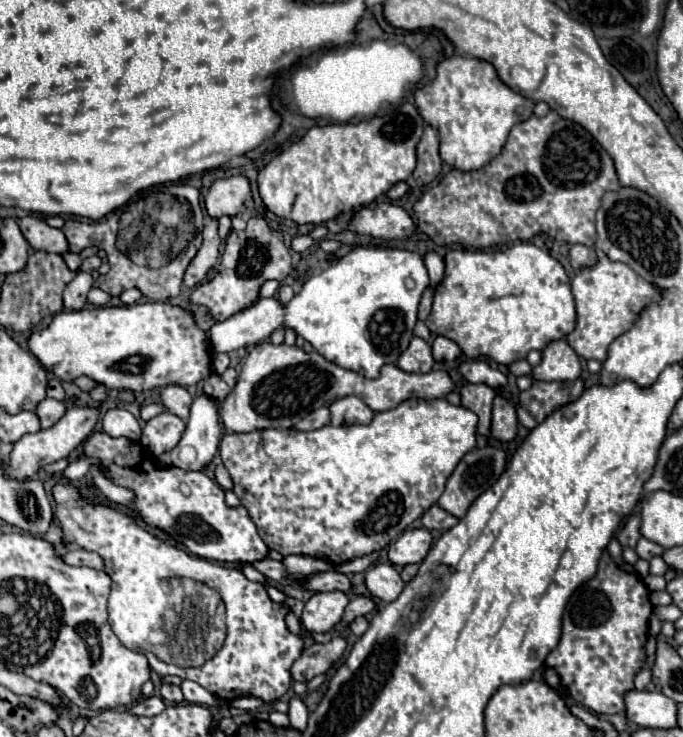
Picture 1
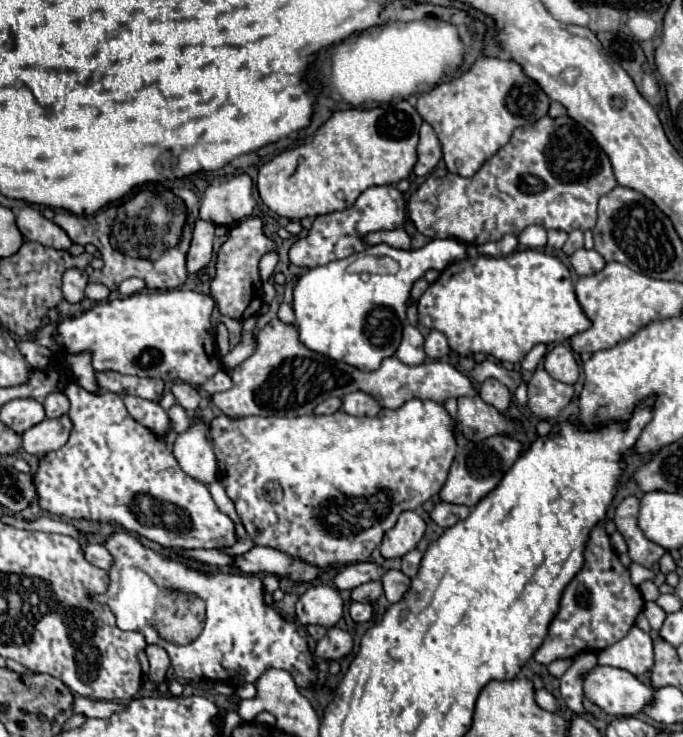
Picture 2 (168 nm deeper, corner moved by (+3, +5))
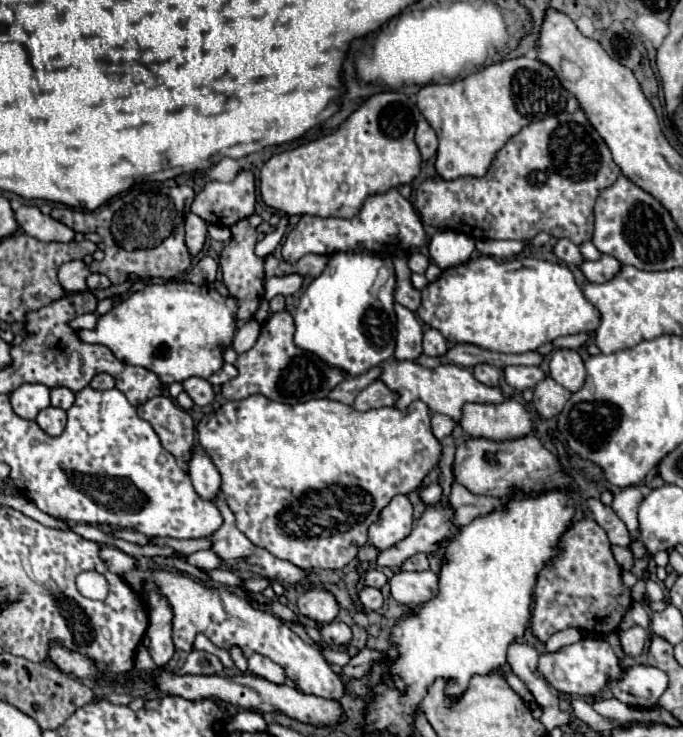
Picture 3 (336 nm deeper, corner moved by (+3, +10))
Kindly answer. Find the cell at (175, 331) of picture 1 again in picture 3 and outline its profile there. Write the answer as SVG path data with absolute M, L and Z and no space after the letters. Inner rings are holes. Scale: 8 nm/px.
M192 282L150 284L144 290L134 292L130 298L114 304L110 312L98 318L94 330L76 330L76 334L86 344L108 346L120 362L142 366L158 374L162 384L172 384L172 382L184 382L186 378L192 376L210 378L214 372L222 368L224 364L222 352L226 346L232 344L232 336L236 330L234 310L236 310L236 300L234 298L224 300L212 286L198 286Z

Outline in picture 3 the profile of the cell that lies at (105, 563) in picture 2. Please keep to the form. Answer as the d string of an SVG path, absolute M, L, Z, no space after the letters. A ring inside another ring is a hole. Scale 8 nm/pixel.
M102 546L100 548L100 558L106 562L106 566L110 568L110 572L122 576L126 570L132 570L136 566L134 558L124 554L122 550L114 548L114 546Z

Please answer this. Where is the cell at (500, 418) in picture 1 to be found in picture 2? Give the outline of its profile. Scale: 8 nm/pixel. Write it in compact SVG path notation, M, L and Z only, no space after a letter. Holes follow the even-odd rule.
M486 379L484 383L480 383L478 395L482 397L482 401L494 405L502 413L508 409L508 403L512 399L512 393L498 379Z

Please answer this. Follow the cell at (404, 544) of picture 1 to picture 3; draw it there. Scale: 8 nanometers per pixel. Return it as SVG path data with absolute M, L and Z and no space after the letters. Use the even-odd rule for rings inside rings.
M394 496L392 502L380 512L378 522L370 526L368 538L378 550L386 550L404 540L414 526L414 508L408 496Z

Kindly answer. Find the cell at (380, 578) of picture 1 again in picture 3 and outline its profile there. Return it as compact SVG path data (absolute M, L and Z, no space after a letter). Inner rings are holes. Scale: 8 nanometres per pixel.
M430 570L426 572L396 572L390 578L390 594L396 602L406 606L418 606L430 600L438 590L438 576Z

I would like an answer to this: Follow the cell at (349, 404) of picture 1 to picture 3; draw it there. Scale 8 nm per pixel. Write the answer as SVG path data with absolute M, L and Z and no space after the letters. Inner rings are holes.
M380 380L372 382L362 392L358 392L354 400L354 408L360 412L380 408L380 406L394 406L394 392L390 392L386 384L382 384Z

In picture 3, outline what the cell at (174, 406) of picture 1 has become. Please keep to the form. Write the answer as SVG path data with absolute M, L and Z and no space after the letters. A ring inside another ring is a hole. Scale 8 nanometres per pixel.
M188 378L182 382L182 386L184 386L184 392L194 400L196 406L206 406L214 400L212 386L204 378Z

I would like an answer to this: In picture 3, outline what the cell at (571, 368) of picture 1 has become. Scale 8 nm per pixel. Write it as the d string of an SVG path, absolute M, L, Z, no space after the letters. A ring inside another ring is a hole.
M554 350L550 358L550 376L564 388L576 392L586 378L584 362L576 350Z

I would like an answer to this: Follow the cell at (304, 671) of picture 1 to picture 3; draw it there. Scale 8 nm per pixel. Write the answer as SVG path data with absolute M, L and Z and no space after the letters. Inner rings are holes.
M344 622L324 624L320 634L322 634L322 644L324 646L334 644L334 642L336 642L336 646L346 646L352 640L352 630Z

